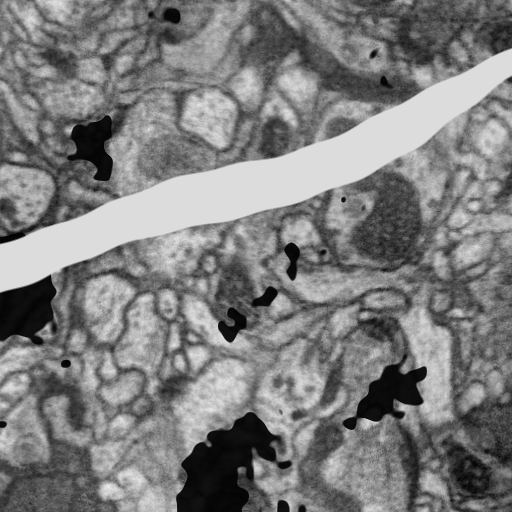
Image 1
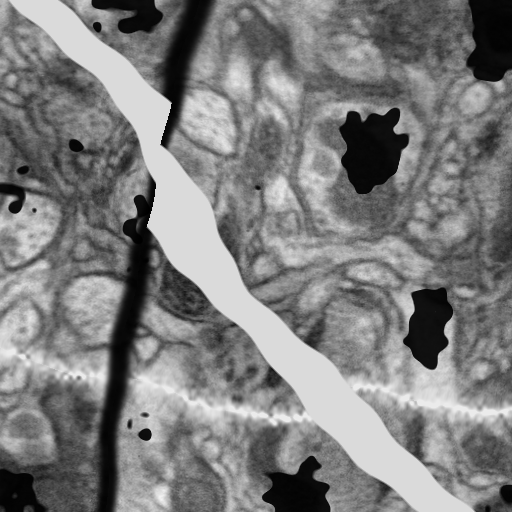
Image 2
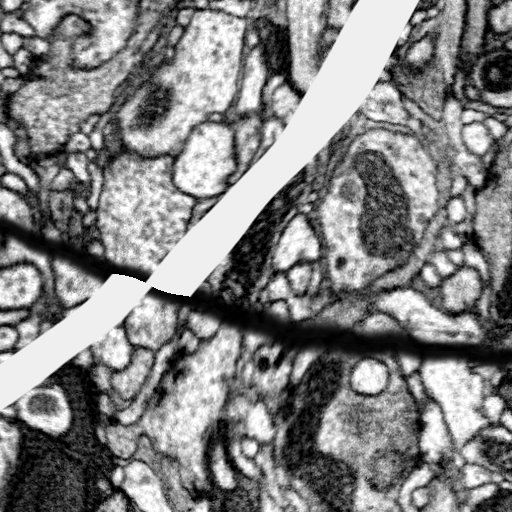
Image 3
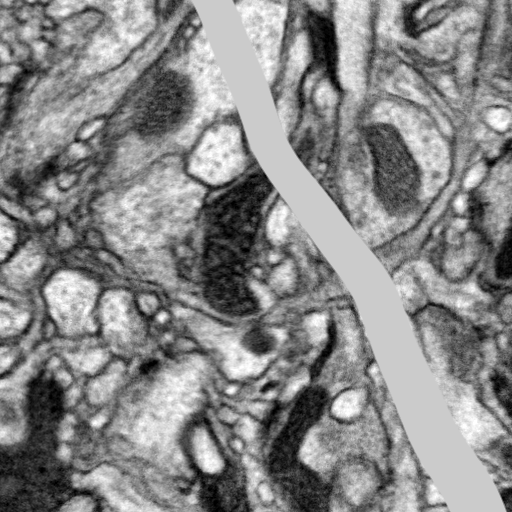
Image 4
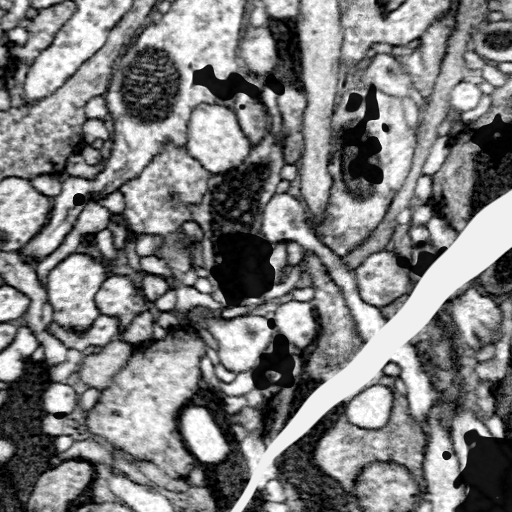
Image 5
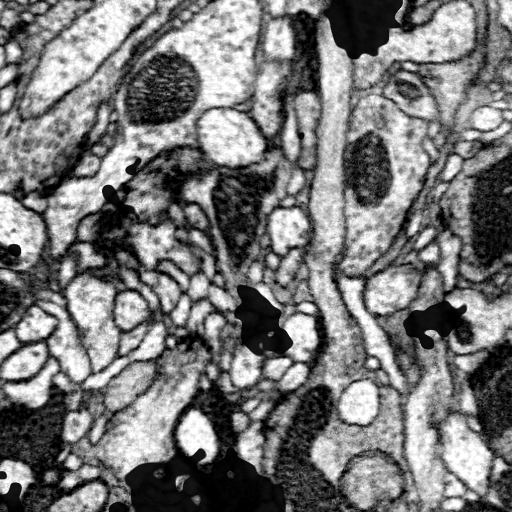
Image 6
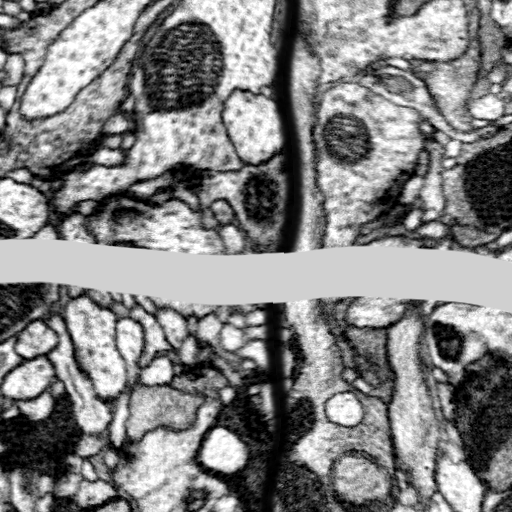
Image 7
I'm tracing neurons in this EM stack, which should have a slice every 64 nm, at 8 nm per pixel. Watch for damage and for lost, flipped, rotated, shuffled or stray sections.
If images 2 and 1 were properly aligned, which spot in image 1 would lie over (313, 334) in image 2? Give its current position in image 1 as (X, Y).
(335, 370)

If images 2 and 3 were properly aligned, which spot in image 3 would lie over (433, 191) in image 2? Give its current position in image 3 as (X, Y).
(448, 234)

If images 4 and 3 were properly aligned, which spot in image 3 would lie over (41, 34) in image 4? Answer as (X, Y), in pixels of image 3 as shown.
(19, 41)

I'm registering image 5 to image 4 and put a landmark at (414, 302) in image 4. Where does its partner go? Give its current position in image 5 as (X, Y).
(384, 295)

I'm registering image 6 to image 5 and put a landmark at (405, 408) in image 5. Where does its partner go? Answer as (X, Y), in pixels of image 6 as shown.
(390, 400)

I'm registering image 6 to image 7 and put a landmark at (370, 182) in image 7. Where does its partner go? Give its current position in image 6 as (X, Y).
(387, 212)

